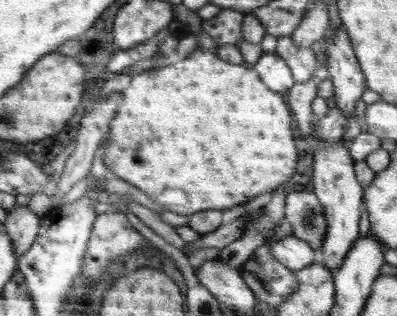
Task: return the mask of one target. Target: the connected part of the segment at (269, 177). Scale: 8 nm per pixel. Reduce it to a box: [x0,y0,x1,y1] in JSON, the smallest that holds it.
[99,49,299,217]

